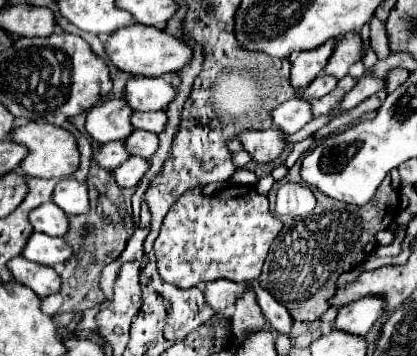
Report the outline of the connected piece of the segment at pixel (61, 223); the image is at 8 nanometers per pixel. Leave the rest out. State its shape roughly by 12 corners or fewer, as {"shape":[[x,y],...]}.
{"shape":[[53,202],[29,214],[35,232],[67,234],[69,218]]}

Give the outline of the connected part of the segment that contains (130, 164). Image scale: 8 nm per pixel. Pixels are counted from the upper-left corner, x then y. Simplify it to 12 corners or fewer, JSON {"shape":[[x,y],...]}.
{"shape":[[131,156],[115,168],[121,188],[133,188],[149,170],[149,160]]}

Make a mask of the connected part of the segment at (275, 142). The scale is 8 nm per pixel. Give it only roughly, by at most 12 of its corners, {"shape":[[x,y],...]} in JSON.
{"shape":[[275,128],[243,132],[239,140],[255,162],[273,162],[287,146]]}

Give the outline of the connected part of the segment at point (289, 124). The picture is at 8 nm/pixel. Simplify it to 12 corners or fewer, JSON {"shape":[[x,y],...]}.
{"shape":[[283,102],[273,120],[285,134],[295,134],[313,120],[311,102]]}

